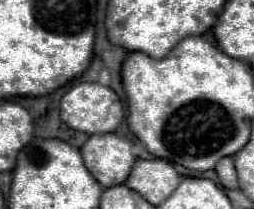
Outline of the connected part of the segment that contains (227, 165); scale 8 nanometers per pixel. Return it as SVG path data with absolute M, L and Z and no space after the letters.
M222 157L222 159L216 163L216 173L218 173L220 183L222 183L226 189L236 189L236 187L238 187L236 169L234 169L234 163L232 163L232 157Z

